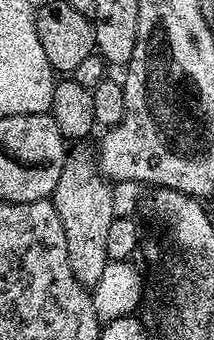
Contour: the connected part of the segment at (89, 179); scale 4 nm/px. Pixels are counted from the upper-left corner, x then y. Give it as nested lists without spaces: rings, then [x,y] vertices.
[[[84,143],[77,144],[69,152],[58,179],[58,187],[54,187],[50,200],[58,211],[58,219],[62,219],[62,231],[66,231],[66,255],[70,255],[70,271],[74,271],[74,279],[78,279],[78,283],[91,287],[98,283],[103,268],[108,265],[106,231],[116,212],[112,202],[112,185],[97,168],[97,154],[93,150],[91,153],[86,146]]]

